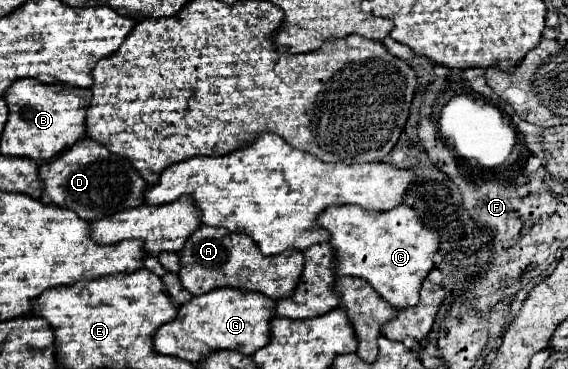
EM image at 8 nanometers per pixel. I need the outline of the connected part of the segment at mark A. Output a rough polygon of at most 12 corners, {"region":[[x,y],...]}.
{"region":[[200,227],[182,249],[192,295],[286,299],[300,251],[266,257],[244,233]]}

